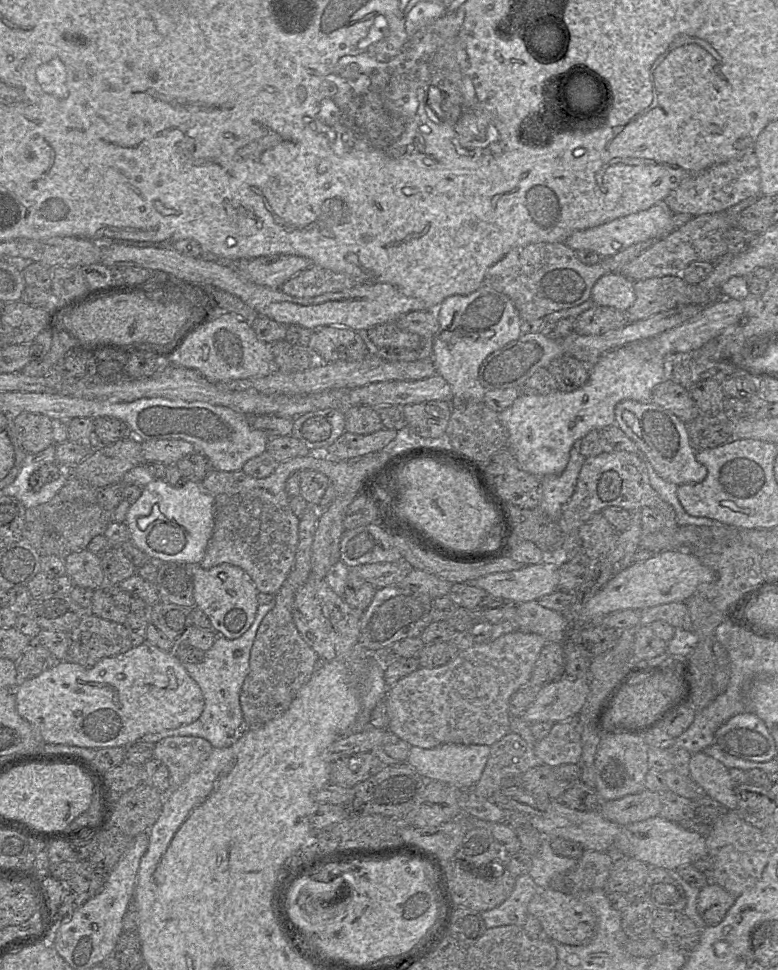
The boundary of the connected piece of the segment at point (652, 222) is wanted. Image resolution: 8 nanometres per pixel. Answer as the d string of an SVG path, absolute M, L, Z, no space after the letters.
M663 201L647 210L620 217L593 228L575 231L564 243L575 251L590 250L596 252L601 258L607 258L618 254L635 243L659 240L667 236L676 228L673 216L674 213Z

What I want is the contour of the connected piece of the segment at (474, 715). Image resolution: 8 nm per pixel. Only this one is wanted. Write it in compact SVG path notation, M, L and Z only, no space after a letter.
M515 630L496 640L459 651L447 664L434 668L418 667L389 687L385 697L389 717L388 731L397 735L411 747L435 748L442 744L491 746L511 732L509 701L522 686L529 684L534 665L546 639L535 633Z

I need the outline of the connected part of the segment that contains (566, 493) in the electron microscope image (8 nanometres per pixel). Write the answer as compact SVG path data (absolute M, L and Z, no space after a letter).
M577 443L571 448L569 461L562 473L540 478L541 500L538 508L558 523L563 506L570 500L575 491L585 459L579 452Z

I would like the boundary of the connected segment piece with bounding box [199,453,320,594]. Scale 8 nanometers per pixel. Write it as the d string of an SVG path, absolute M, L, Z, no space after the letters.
M319 454L280 462L272 474L261 479L243 471L211 470L201 484L214 498L214 530L199 566L203 569L224 563L238 566L249 575L259 592L276 594L294 565L298 544L299 517L289 505L286 481L295 472L315 470L315 458Z

